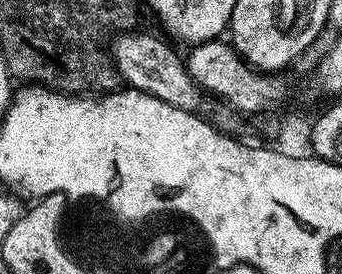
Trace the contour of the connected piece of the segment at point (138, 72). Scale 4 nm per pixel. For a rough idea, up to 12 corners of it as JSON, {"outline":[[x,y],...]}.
{"outline":[[120,34],[109,55],[128,88],[198,112],[205,92],[155,35]]}

